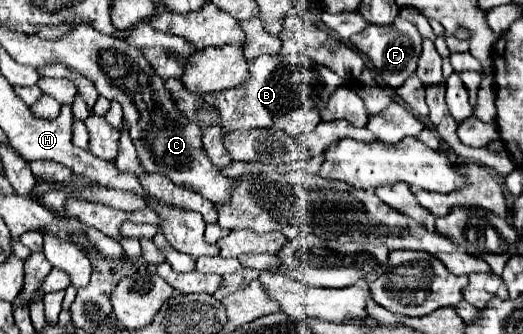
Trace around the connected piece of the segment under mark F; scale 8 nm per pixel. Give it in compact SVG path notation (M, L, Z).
M367 25L361 33L351 37L351 45L357 47L361 53L365 53L373 65L379 71L379 79L389 85L389 87L399 87L403 85L403 81L415 73L417 69L417 61L421 55L421 35L419 31L413 27L413 35L405 35L401 31L397 31L393 25Z

